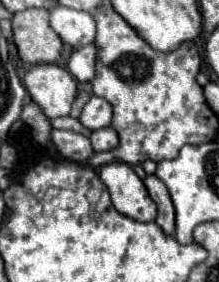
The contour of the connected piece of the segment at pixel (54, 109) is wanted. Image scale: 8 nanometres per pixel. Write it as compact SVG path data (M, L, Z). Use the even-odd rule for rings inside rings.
M36 64L22 82L32 100L42 108L42 112L46 112L48 118L70 114L78 84L68 70L58 64Z

